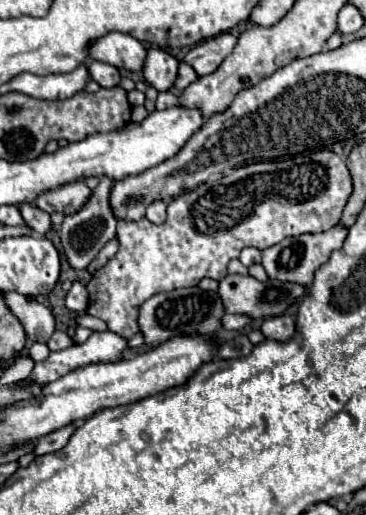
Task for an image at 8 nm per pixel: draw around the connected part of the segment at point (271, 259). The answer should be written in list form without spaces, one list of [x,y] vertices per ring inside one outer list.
[[[336,224],[330,230],[320,232],[320,234],[290,236],[290,238],[262,250],[262,266],[266,268],[268,276],[274,276],[282,282],[294,282],[294,284],[310,286],[312,280],[314,280],[314,272],[330,258],[332,250],[342,248],[346,236],[348,236],[348,228],[344,224]]]

